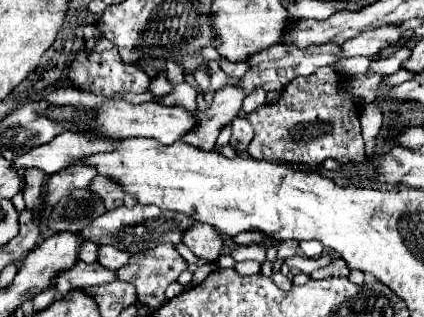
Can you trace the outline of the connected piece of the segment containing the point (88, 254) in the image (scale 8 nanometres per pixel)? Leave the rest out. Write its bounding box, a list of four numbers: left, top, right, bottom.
[78,241,99,264]

